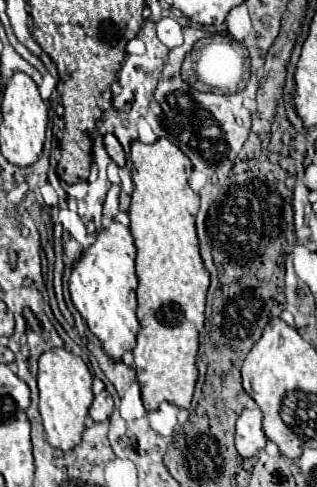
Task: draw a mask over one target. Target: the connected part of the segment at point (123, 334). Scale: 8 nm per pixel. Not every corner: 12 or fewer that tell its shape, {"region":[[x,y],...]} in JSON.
{"region":[[111,221],[75,263],[69,293],[119,361],[133,349],[135,243]]}

